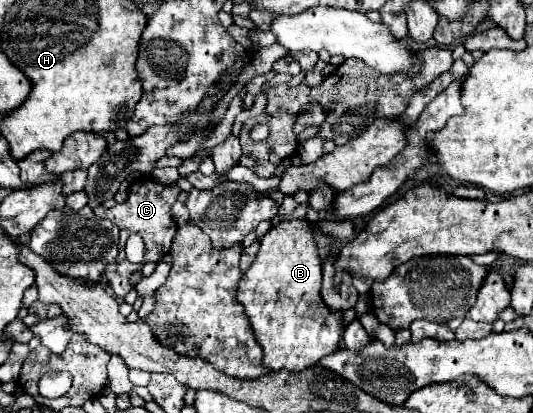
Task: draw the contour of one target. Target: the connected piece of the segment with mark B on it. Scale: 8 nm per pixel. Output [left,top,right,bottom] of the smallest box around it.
[236,219,342,371]

